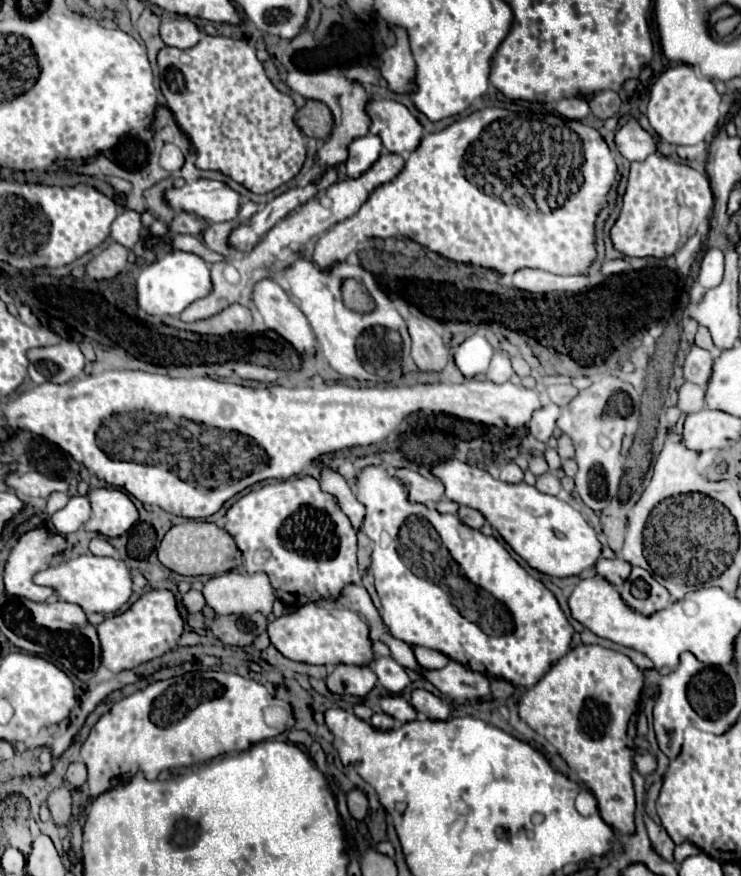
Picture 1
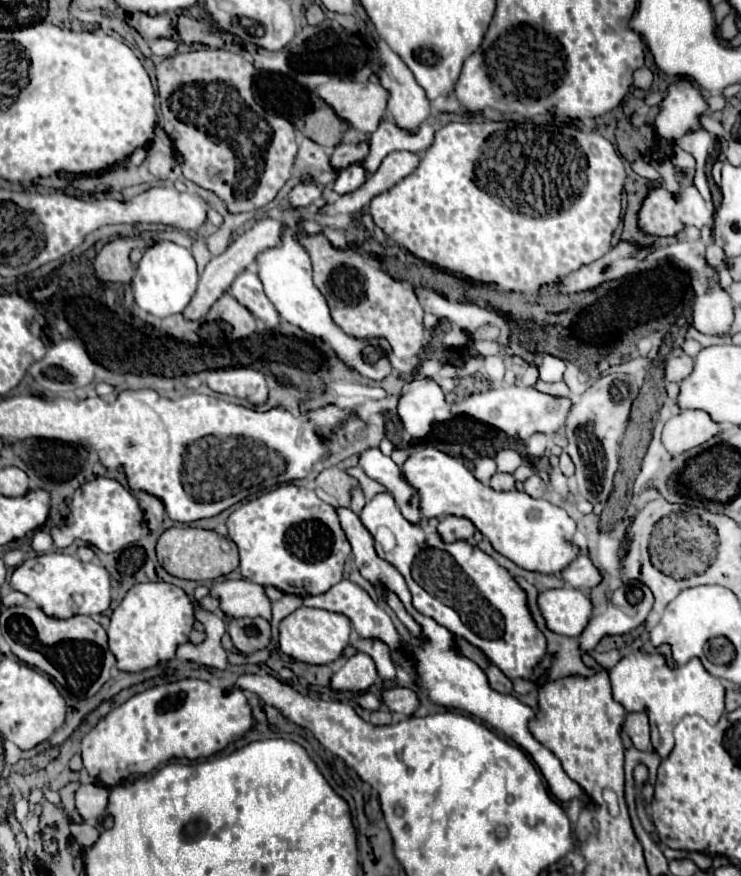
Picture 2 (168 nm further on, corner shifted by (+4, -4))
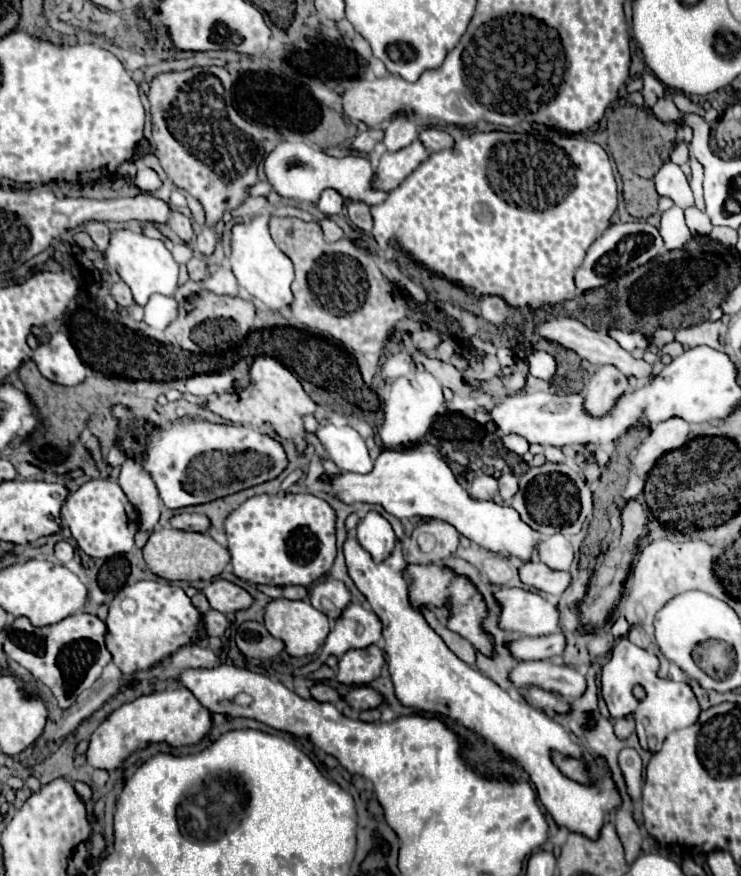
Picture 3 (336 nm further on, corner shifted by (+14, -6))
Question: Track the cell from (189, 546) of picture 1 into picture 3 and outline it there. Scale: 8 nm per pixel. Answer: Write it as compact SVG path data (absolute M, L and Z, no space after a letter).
M162 528L150 534L144 546L144 560L148 568L164 580L212 580L230 562L230 552L214 538L200 532L184 532L176 528Z

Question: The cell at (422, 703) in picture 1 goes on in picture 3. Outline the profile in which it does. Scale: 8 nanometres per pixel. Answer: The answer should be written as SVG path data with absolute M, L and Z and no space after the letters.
M358 686L358 688L352 688L346 696L344 696L344 700L352 706L352 708L356 708L356 710L372 710L372 708L380 708L382 704L384 704L384 696L378 692L378 690L374 690L374 688L370 688L370 686Z

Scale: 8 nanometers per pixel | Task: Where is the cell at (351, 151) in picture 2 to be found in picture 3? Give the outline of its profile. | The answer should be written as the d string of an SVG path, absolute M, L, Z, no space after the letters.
M366 130L366 132L360 132L356 138L352 138L350 148L360 154L368 154L374 150L374 146L380 138L382 138L382 130Z

